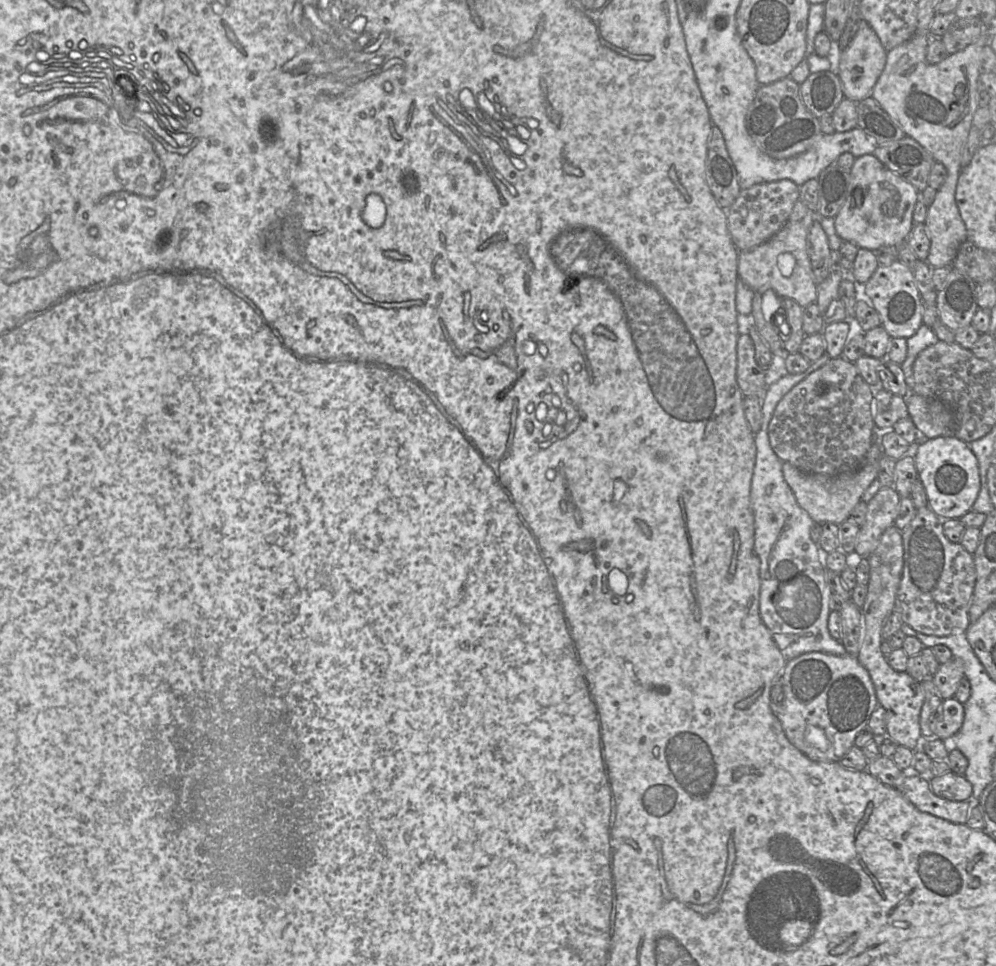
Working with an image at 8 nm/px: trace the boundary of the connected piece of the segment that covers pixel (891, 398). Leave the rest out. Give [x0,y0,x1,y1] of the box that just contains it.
[873,389,909,428]

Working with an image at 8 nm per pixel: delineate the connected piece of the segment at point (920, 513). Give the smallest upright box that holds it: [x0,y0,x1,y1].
[895,506,976,637]

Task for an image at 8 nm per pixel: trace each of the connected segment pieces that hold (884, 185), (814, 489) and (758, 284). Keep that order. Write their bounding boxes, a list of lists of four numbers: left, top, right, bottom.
[[834,154,920,250],[782,444,883,525],[739,200,817,308]]

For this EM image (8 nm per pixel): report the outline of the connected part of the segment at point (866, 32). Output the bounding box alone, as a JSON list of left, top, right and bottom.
[837,18,887,102]

